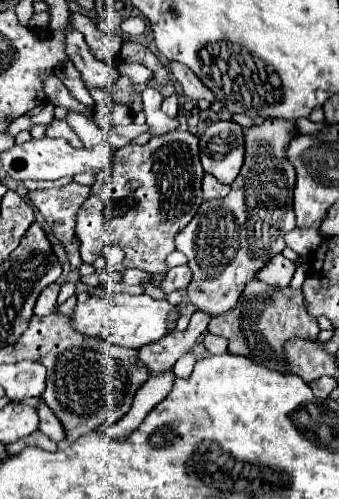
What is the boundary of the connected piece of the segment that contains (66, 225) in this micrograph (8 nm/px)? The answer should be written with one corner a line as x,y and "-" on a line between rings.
68,183
58,189
44,189
30,193
32,203
52,225
54,235
64,243
76,237
74,235
76,213
88,197
90,197
90,187
78,183

